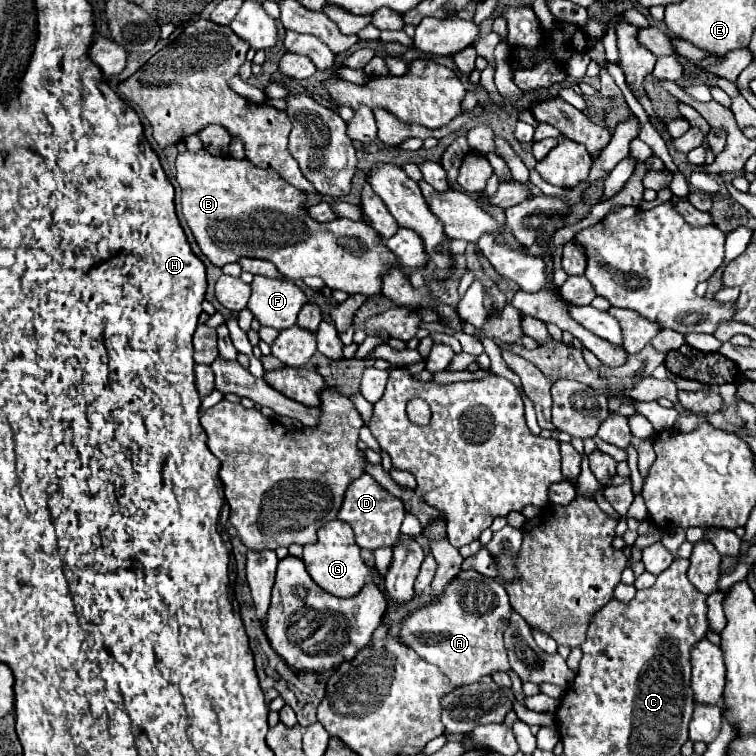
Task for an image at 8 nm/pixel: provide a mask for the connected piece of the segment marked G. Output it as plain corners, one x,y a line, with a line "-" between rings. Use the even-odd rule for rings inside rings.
334,519
332,523
326,523
324,527
320,527
318,531
318,541
312,545
304,547
304,555
302,555
306,569
310,573
310,577
326,591
330,591
332,595
338,597
352,597
356,595
368,577
368,565
364,563
364,559
360,557
360,547
354,541
354,531
348,523
342,523
340,519

